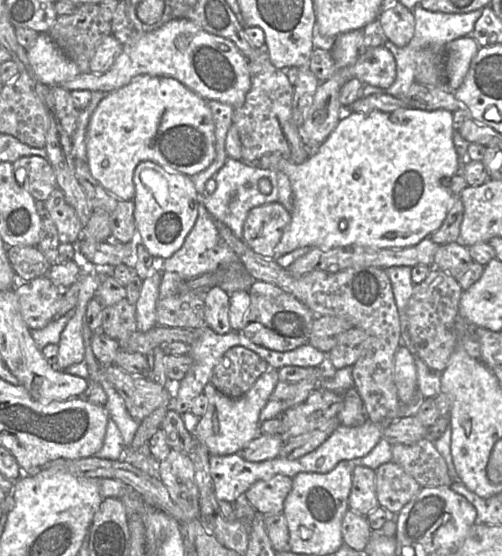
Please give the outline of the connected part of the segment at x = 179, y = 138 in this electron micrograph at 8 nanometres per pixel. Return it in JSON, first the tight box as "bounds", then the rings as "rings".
{"bounds":[86,75,215,200],"rings":[[[139,75],[103,97],[92,113],[86,135],[86,162],[90,173],[111,195],[133,200],[133,173],[142,161],[151,161],[168,171],[193,176],[215,159],[215,125],[207,101],[171,77]]]}

